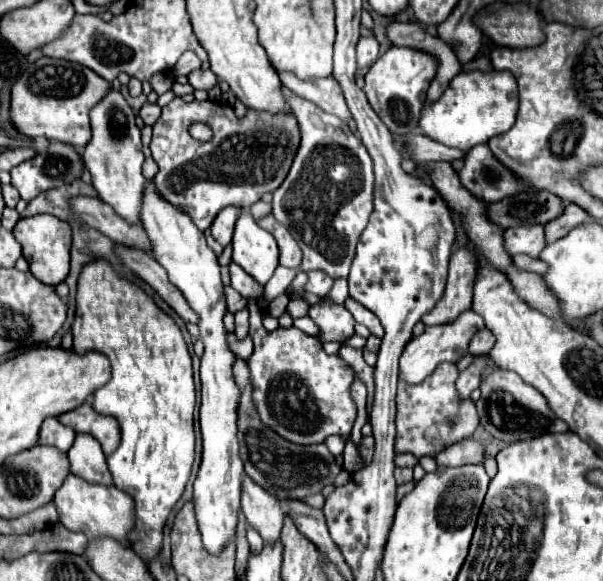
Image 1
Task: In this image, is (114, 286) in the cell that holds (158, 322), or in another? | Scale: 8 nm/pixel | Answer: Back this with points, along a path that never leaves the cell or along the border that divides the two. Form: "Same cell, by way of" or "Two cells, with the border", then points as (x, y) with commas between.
Same cell, by way of (141, 299)

